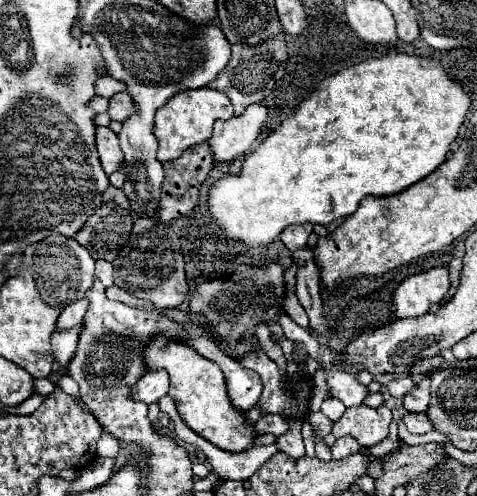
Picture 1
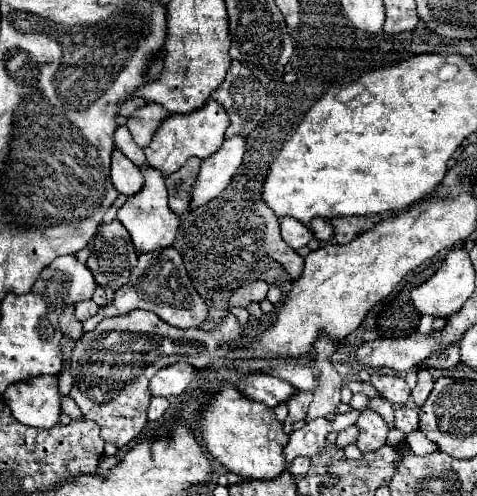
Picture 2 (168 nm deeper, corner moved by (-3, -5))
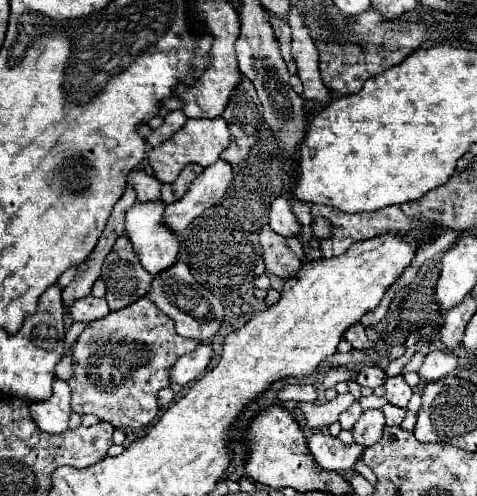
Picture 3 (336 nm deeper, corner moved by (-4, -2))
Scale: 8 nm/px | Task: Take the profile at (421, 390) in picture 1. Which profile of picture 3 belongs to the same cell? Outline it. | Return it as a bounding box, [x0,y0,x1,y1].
[419,350,457,382]

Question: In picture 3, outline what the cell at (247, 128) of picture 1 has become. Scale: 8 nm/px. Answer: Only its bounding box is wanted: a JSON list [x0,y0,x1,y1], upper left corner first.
[165,158,233,232]

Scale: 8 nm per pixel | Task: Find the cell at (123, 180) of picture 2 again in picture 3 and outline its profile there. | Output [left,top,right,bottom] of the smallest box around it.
[127,170,161,202]

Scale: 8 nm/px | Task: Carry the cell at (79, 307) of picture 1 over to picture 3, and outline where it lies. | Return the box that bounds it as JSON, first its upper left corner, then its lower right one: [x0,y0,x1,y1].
[69,296,109,322]

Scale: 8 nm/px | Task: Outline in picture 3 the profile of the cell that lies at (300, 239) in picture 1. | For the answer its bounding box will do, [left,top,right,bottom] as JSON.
[269,196,301,238]

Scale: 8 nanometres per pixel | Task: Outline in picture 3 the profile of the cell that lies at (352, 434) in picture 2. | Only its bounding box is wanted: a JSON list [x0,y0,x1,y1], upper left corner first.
[339,402,363,430]

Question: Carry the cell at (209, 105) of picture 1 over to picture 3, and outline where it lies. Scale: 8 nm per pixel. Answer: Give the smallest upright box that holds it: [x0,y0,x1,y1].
[147,118,231,184]

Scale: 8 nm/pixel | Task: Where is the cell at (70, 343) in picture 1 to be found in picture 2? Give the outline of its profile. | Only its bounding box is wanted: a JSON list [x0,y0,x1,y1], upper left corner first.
[60,305,82,341]

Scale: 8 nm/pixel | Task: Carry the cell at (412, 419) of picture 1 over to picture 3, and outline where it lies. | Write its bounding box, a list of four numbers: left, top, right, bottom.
[383,404,407,426]

